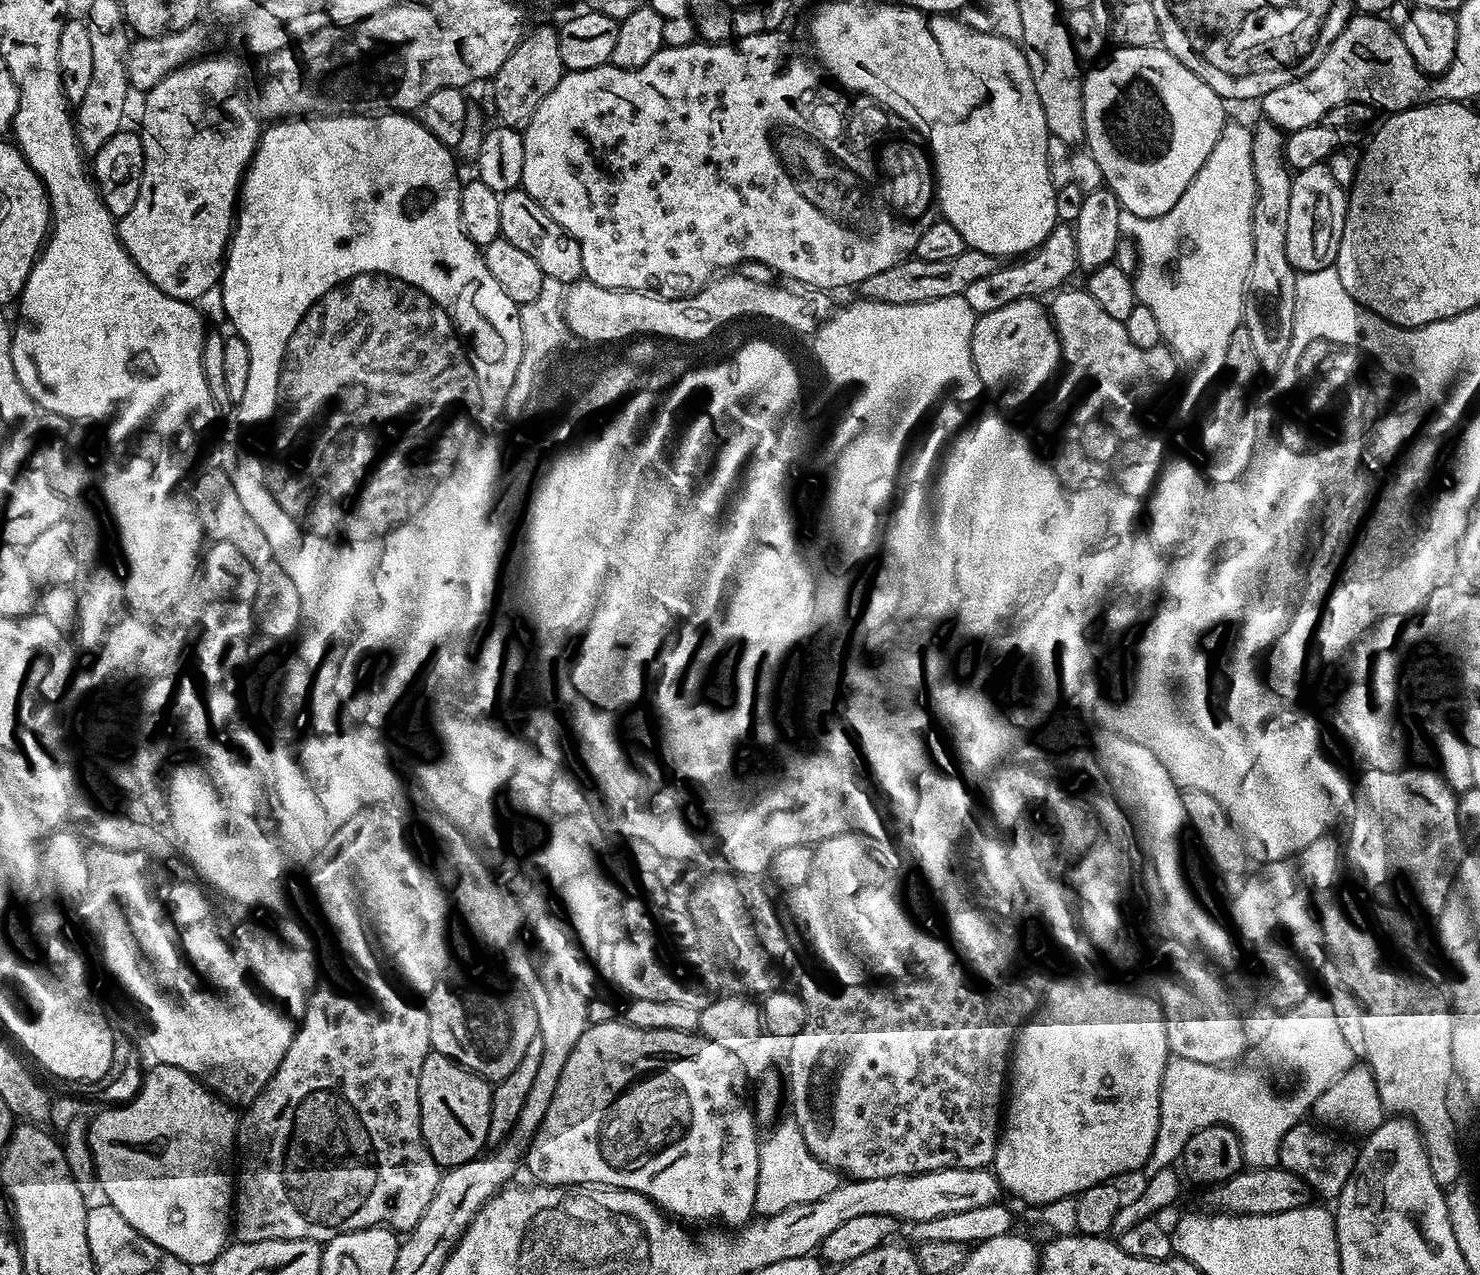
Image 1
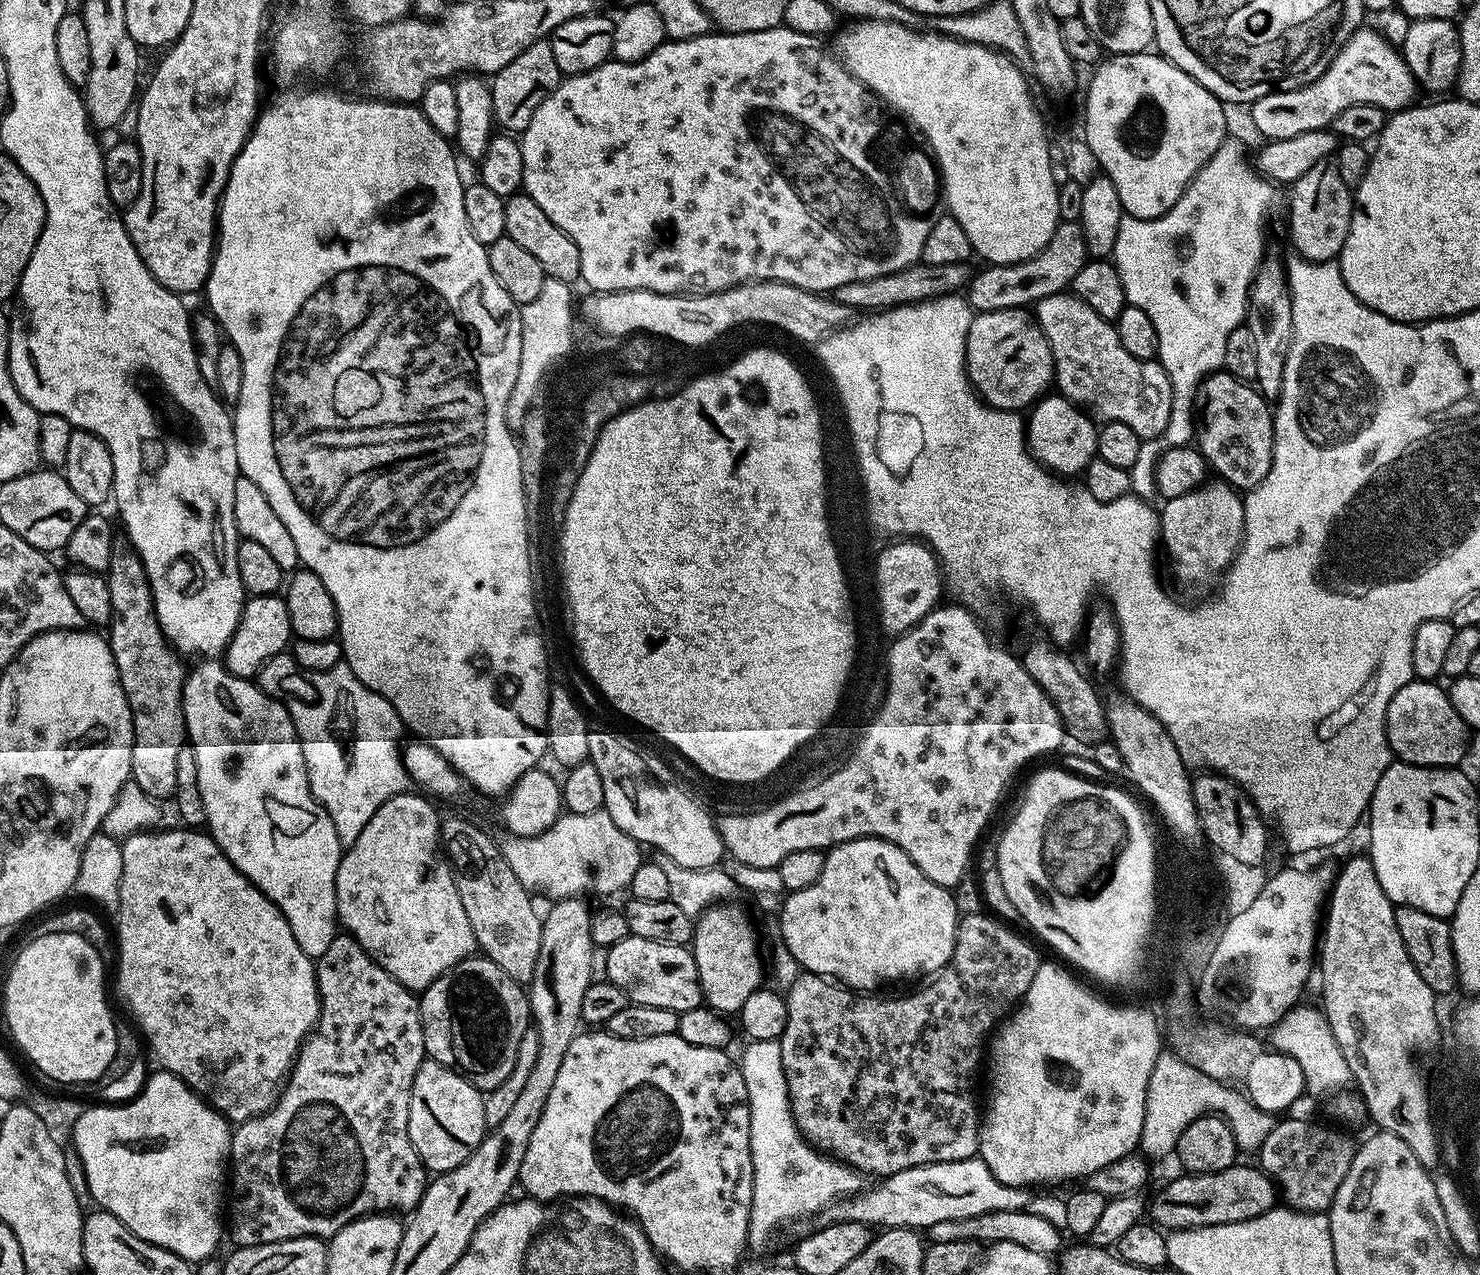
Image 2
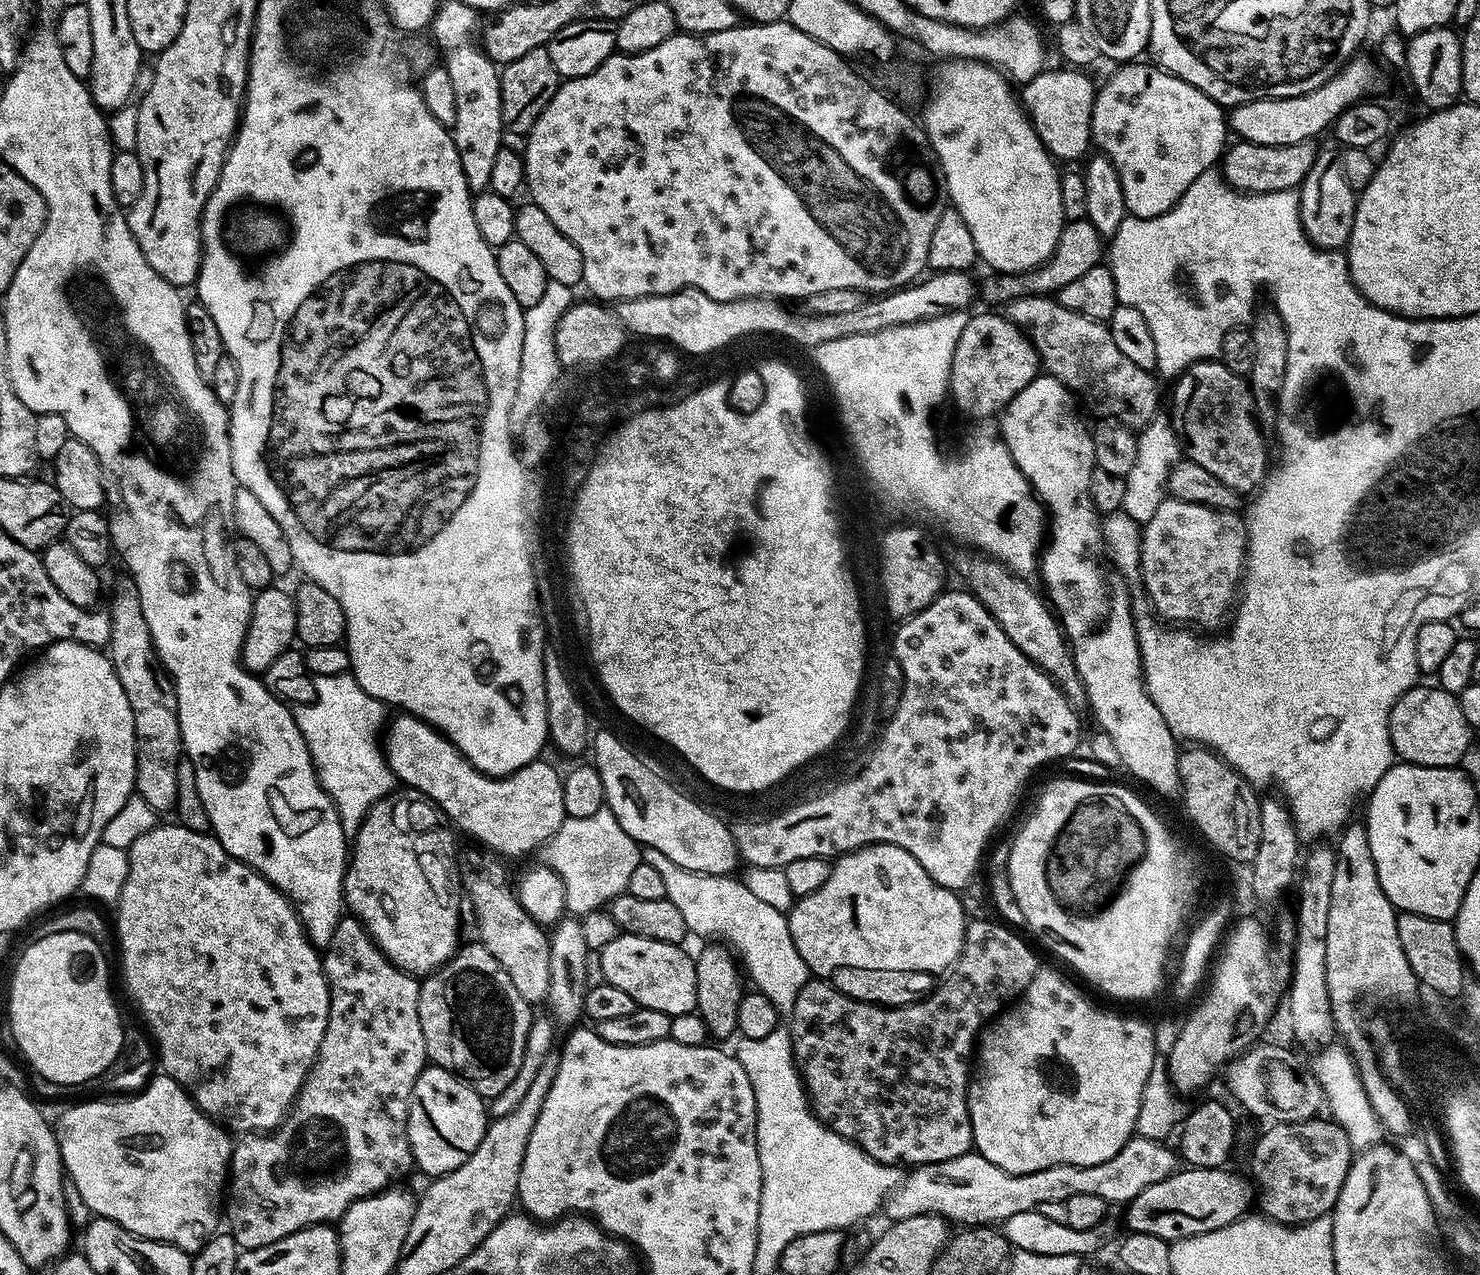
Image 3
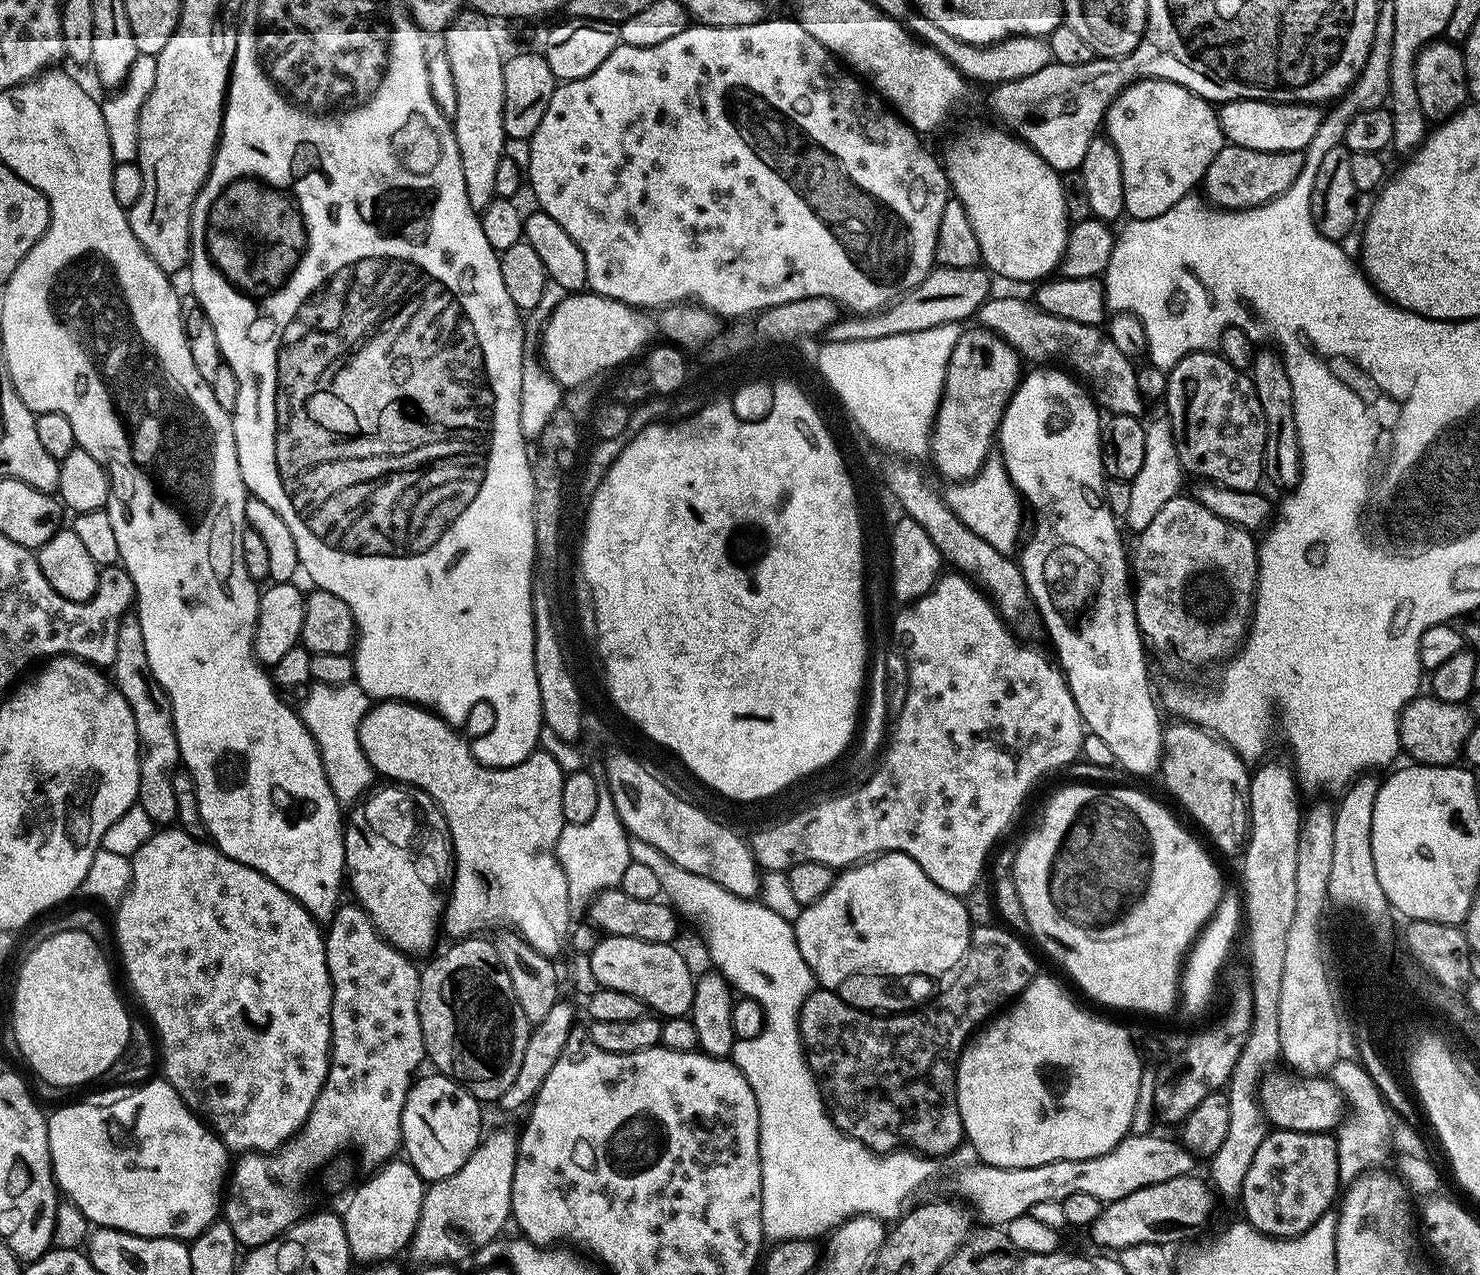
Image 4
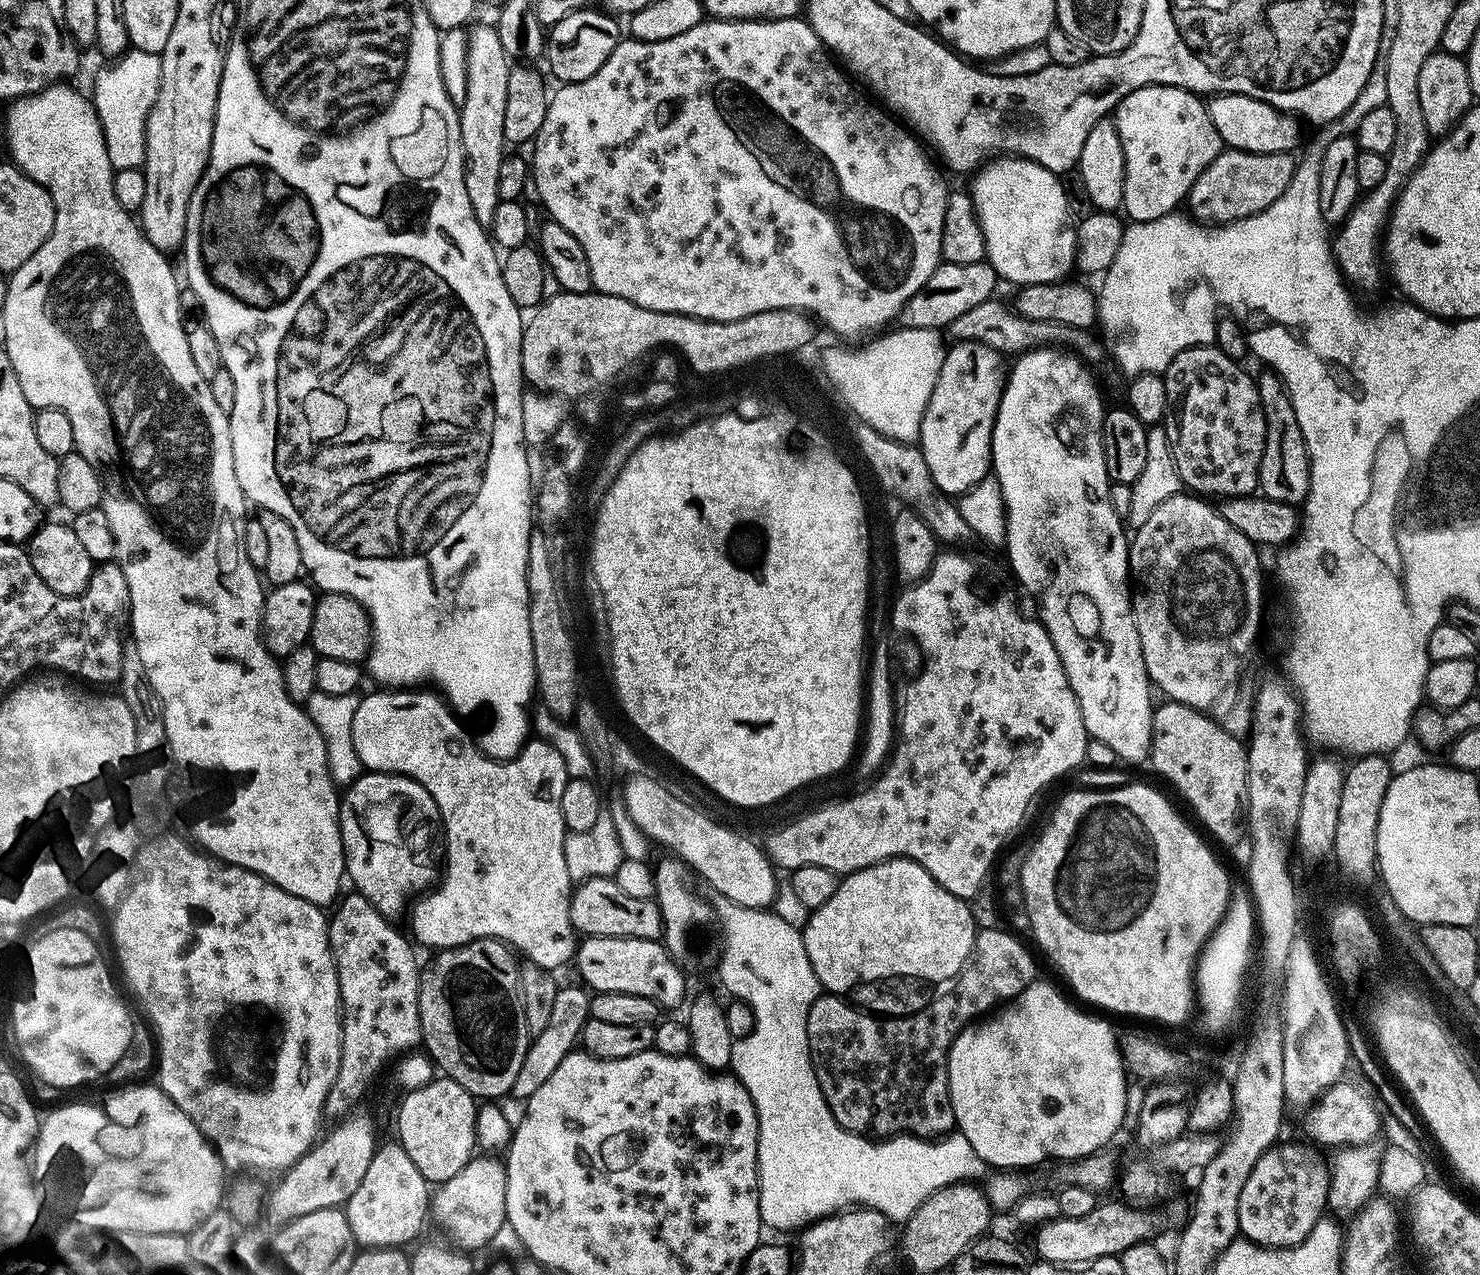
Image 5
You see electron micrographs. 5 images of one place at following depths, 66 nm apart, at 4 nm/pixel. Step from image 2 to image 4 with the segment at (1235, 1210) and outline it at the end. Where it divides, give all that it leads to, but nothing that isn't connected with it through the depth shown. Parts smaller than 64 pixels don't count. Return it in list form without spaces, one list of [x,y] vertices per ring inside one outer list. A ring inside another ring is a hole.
[[[1196,1174],[1151,1184],[1142,1190],[1134,1190],[1134,1194],[1126,1194],[1126,1198],[1118,1198],[1112,1204],[1104,1204],[1100,1216],[1090,1225],[1092,1240],[1100,1250],[1119,1250],[1138,1246],[1138,1242],[1173,1246],[1179,1240],[1190,1239],[1211,1218],[1216,1200],[1218,1196],[1211,1183],[1207,1179],[1199,1180]]]

